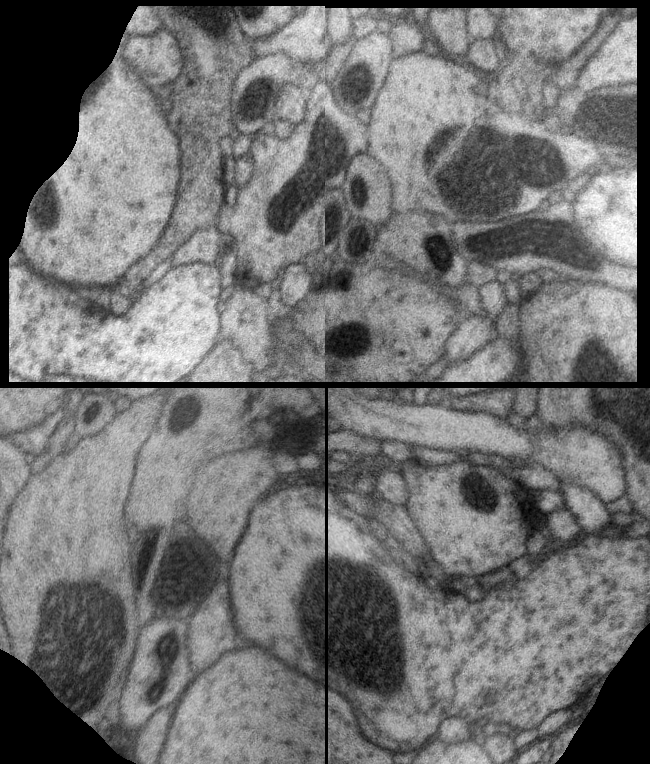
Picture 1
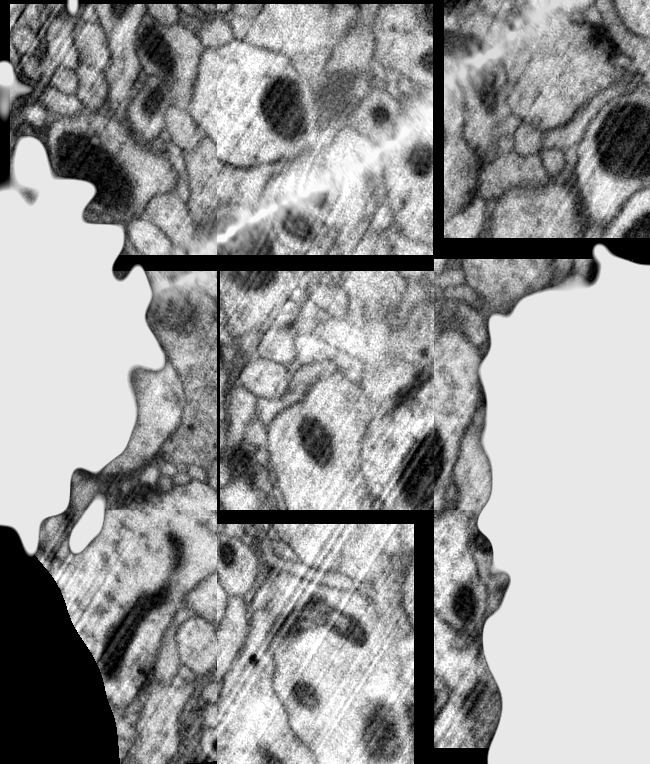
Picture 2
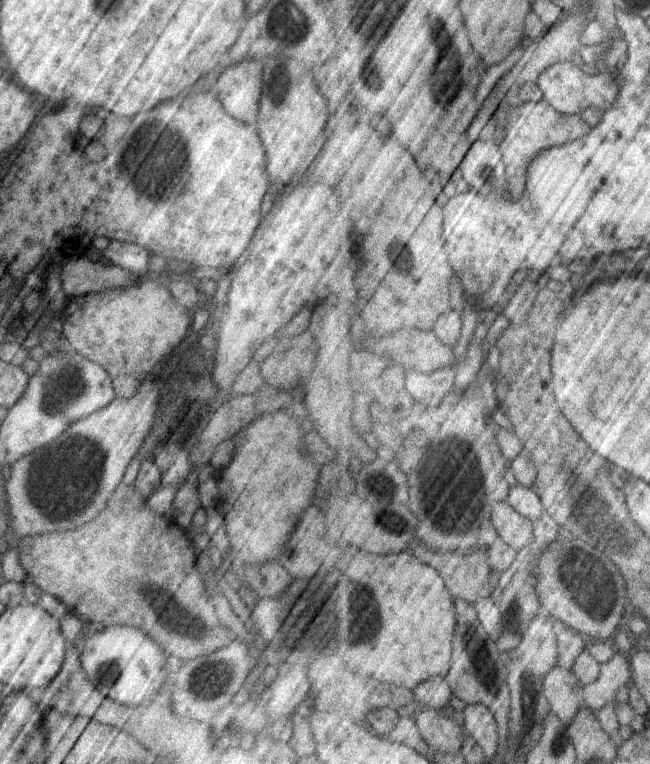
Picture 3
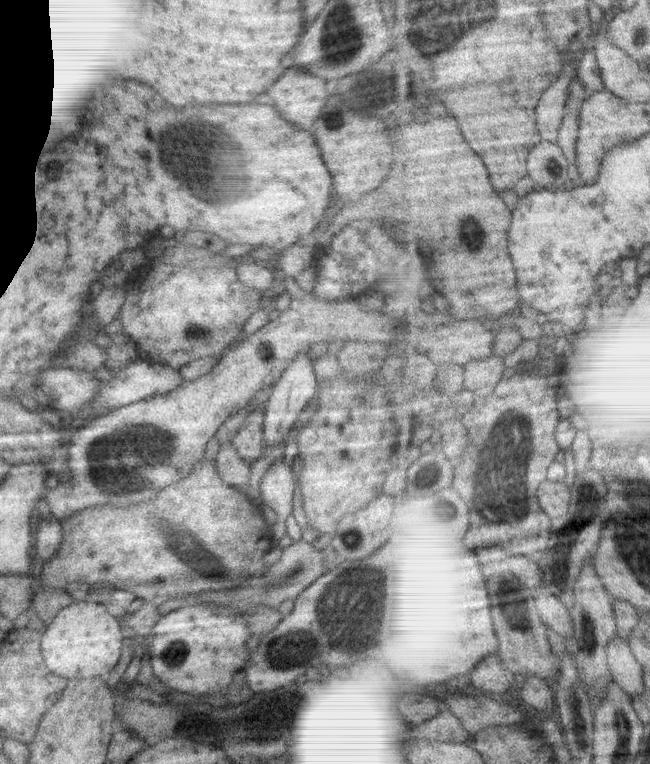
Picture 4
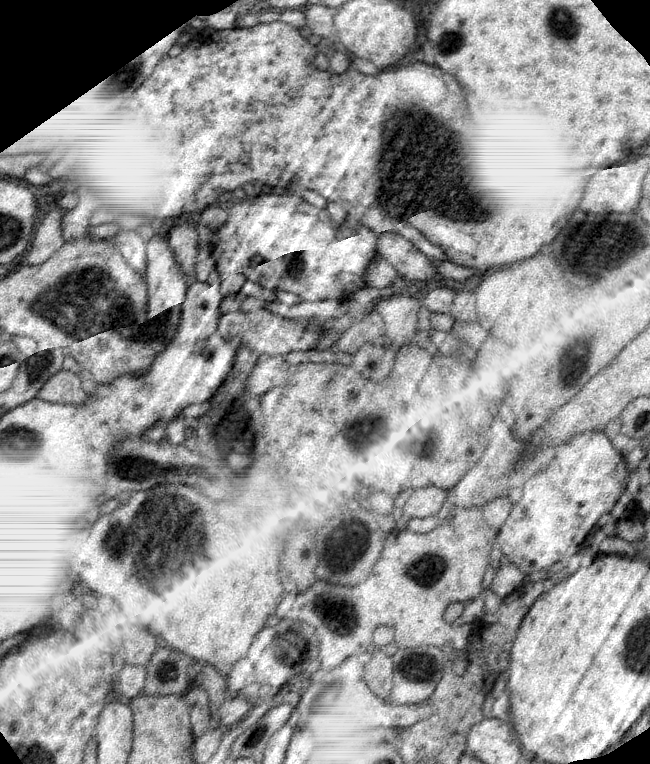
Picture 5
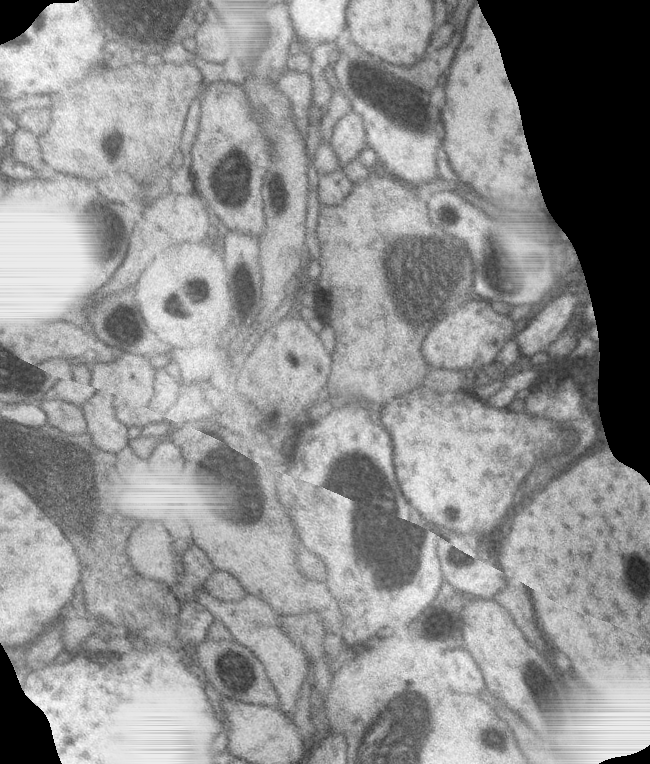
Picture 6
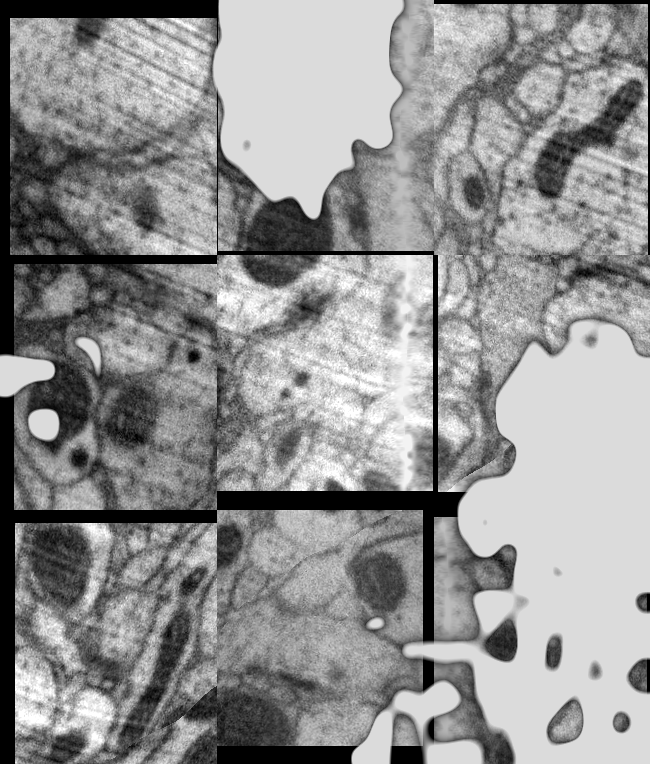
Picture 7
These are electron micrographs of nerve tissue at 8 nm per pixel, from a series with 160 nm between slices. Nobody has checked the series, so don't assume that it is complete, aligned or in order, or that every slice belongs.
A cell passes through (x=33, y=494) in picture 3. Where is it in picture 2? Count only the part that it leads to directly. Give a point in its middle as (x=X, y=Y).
(x=631, y=144)

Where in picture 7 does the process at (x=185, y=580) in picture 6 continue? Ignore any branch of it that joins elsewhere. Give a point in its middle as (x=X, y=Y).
(x=460, y=286)

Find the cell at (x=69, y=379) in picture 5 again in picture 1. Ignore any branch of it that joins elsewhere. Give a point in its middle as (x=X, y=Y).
(x=550, y=239)

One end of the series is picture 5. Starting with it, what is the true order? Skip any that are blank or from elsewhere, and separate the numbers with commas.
5, 1, 4, 3, 2, 7, 6

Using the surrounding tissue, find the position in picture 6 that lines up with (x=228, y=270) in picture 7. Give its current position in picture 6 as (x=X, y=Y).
(x=376, y=441)

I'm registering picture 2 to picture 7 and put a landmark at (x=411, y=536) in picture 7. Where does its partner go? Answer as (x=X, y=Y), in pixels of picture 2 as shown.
(x=251, y=161)

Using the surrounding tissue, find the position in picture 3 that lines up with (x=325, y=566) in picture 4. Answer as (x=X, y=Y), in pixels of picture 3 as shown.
(x=266, y=575)

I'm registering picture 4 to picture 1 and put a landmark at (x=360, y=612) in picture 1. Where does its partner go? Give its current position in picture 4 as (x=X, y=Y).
(x=212, y=174)

